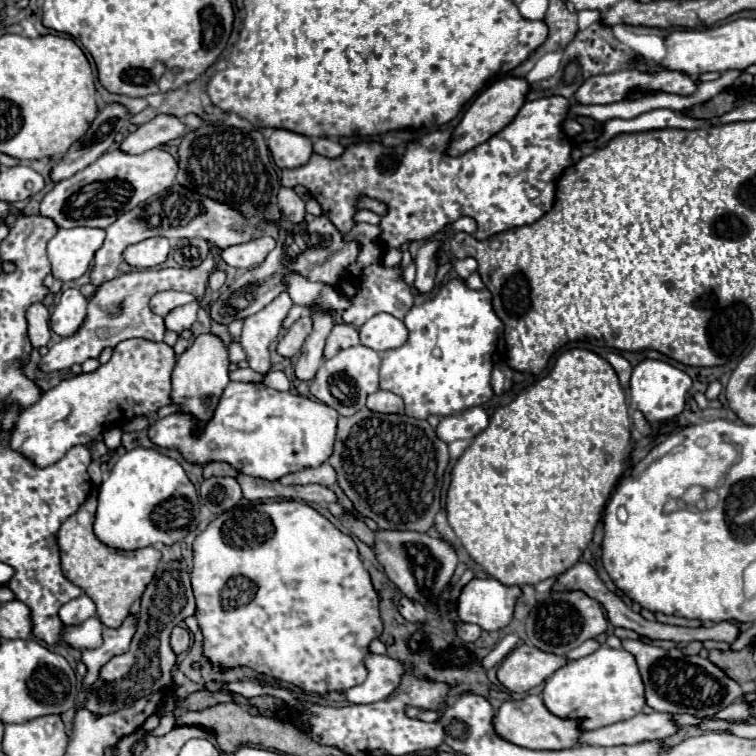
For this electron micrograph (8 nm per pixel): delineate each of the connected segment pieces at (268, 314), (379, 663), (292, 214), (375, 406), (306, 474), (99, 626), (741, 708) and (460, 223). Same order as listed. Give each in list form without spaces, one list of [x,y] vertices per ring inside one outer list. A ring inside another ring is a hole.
[[[281,293],[263,311],[245,319],[239,343],[243,345],[243,349],[247,353],[247,361],[249,361],[251,369],[255,369],[263,375],[269,371],[269,367],[271,367],[269,343],[279,335],[281,323],[285,319],[287,311],[291,309],[291,305],[293,305],[291,297],[287,293]]]
[[[369,653],[369,657],[365,659],[365,665],[369,669],[367,679],[361,685],[355,685],[353,689],[345,691],[349,703],[361,705],[361,703],[383,701],[393,691],[397,691],[401,679],[405,675],[405,665],[387,655]]]
[[[281,187],[279,191],[279,207],[283,209],[283,213],[287,215],[287,219],[291,219],[291,223],[305,223],[305,203],[301,201],[301,197],[293,191],[293,189],[285,189]]]
[[[377,391],[367,397],[367,409],[377,413],[405,413],[405,403],[391,391]]]
[[[323,463],[319,467],[307,467],[297,473],[289,473],[279,479],[281,485],[307,485],[307,483],[319,483],[319,485],[333,485],[337,481],[337,473],[329,463]]]
[[[89,617],[87,621],[79,623],[79,625],[65,625],[61,631],[61,639],[79,649],[97,649],[101,645],[101,633],[103,633],[103,623],[97,617]]]
[[[733,703],[721,711],[715,713],[717,719],[727,719],[727,721],[745,721],[749,719],[749,715],[753,713],[753,707],[745,705],[745,703]]]
[[[461,217],[455,223],[448,226],[446,232],[455,234],[456,232],[463,231],[465,233],[473,233],[477,229],[477,223],[471,217]]]

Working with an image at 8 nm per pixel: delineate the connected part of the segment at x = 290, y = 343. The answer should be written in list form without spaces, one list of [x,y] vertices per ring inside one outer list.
[[[305,313],[305,315],[301,315],[299,317],[299,321],[295,321],[289,329],[287,329],[287,333],[283,335],[283,339],[279,341],[279,345],[277,345],[277,353],[279,355],[283,355],[283,357],[293,357],[293,355],[297,355],[299,351],[301,351],[301,347],[303,347],[303,343],[305,343],[305,337],[309,337],[309,333],[311,333],[311,317]]]

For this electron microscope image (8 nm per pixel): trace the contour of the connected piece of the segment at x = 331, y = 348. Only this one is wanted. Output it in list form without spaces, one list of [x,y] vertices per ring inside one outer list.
[[[347,323],[335,325],[333,331],[331,331],[331,335],[327,337],[323,357],[329,359],[329,357],[333,357],[335,353],[339,353],[341,349],[353,347],[353,345],[357,345],[357,343],[359,343],[359,331],[357,331],[353,325],[347,325]]]

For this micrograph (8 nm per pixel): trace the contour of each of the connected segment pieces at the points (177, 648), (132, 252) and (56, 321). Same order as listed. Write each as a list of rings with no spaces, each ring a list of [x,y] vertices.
[[[175,627],[173,631],[171,631],[171,649],[179,655],[179,653],[183,653],[183,651],[187,651],[187,647],[189,647],[189,631],[187,629],[183,629],[183,627]]]
[[[151,237],[141,243],[129,245],[123,251],[123,259],[135,269],[149,269],[161,265],[169,255],[169,239]]]
[[[65,289],[51,313],[51,329],[61,337],[71,337],[79,331],[87,317],[87,299],[79,289]]]

